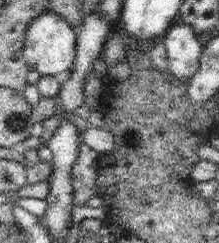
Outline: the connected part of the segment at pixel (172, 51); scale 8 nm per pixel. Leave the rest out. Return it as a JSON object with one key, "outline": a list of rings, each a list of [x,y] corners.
{"outline":[[[179,18],[161,38],[166,50],[168,72],[177,79],[190,81],[199,69],[202,44],[193,29]]]}

